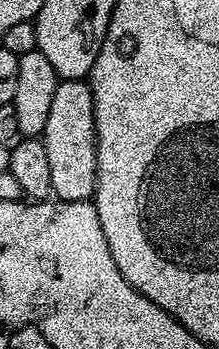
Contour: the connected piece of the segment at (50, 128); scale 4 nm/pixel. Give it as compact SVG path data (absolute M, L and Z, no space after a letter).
M86 79L59 81L59 85L53 90L53 103L49 105L49 119L45 121L41 139L49 157L54 199L69 202L91 200L95 194L97 150L93 122L93 94L91 85Z

